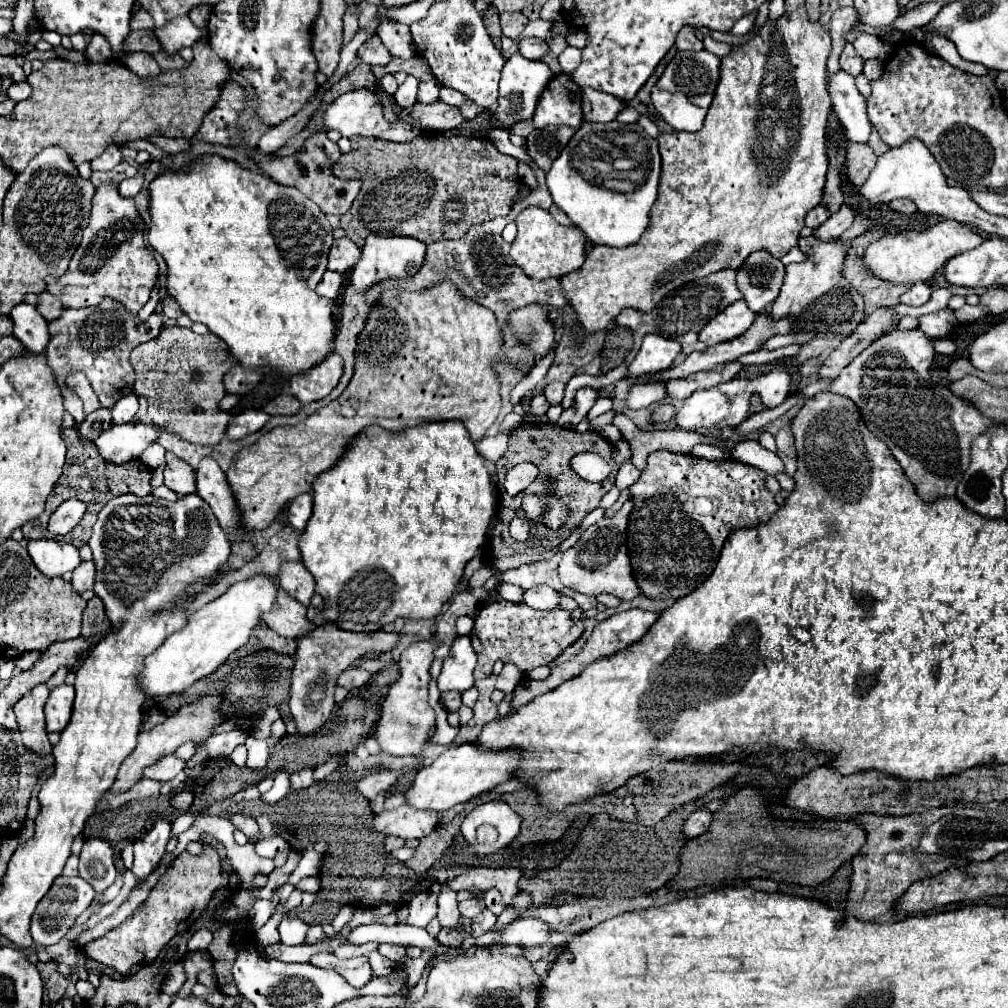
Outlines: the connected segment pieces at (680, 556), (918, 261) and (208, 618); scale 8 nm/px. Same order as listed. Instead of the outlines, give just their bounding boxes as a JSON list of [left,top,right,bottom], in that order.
[[626,451,778,599],[862,221,982,283],[138,575,276,699]]

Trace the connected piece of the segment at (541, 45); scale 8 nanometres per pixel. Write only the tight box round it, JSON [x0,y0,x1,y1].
[518,37,548,59]

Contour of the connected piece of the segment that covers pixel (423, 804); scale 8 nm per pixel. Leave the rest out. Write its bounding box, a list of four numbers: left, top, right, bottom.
[406,743,520,813]

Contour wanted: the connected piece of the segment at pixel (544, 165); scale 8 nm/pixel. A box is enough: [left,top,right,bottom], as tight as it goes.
[526,127,574,171]

